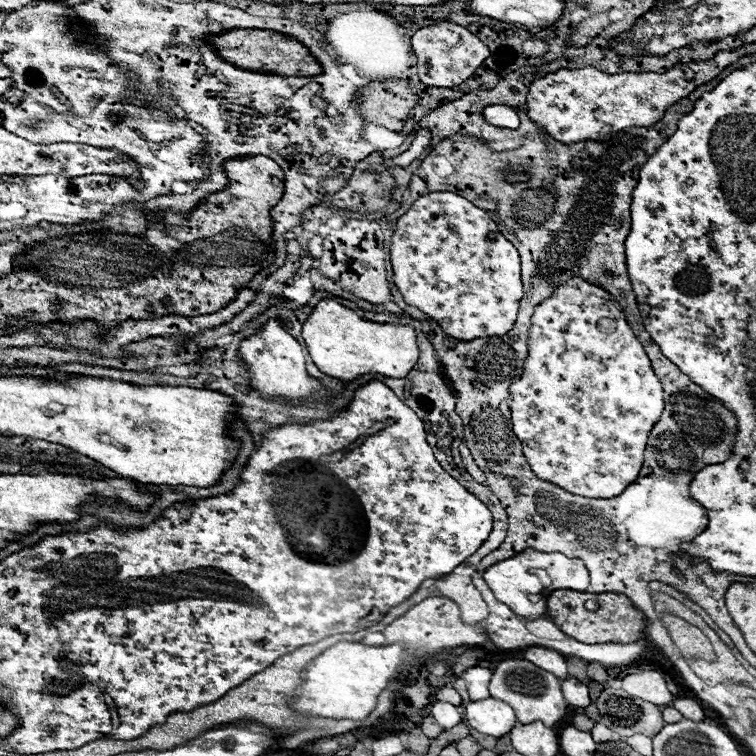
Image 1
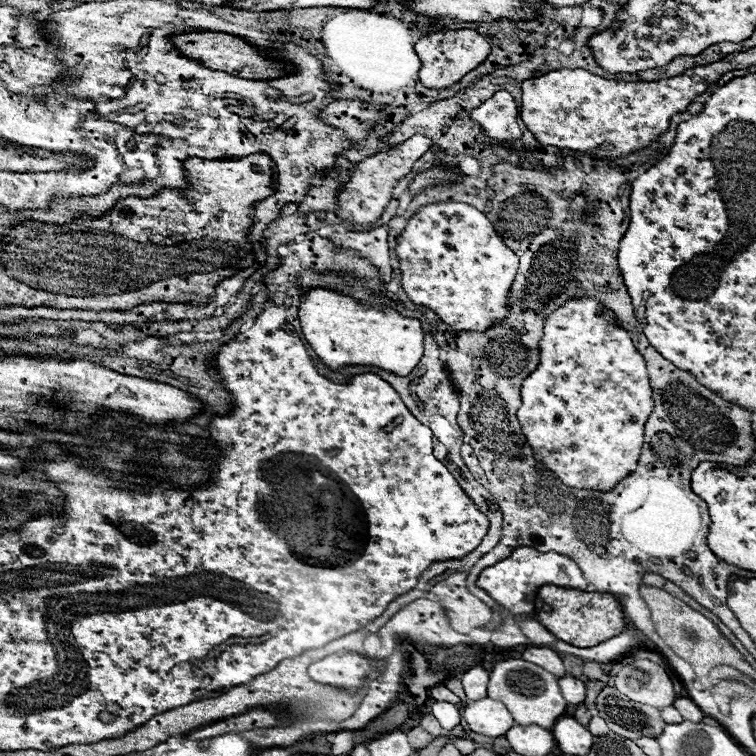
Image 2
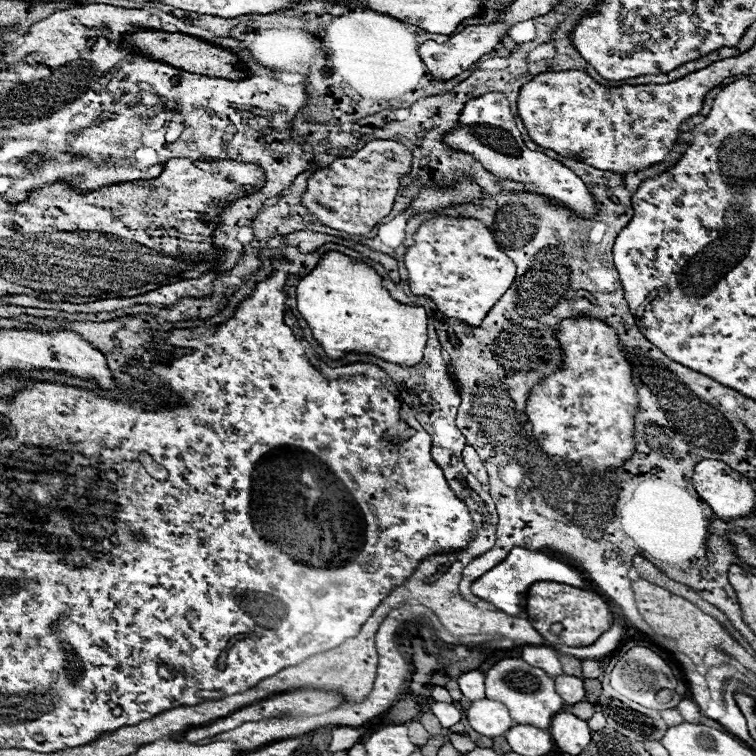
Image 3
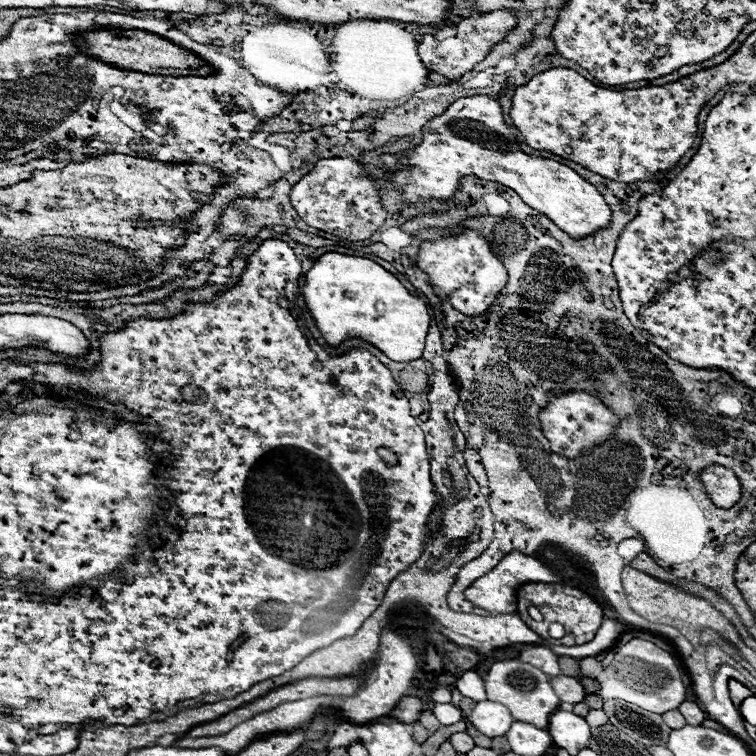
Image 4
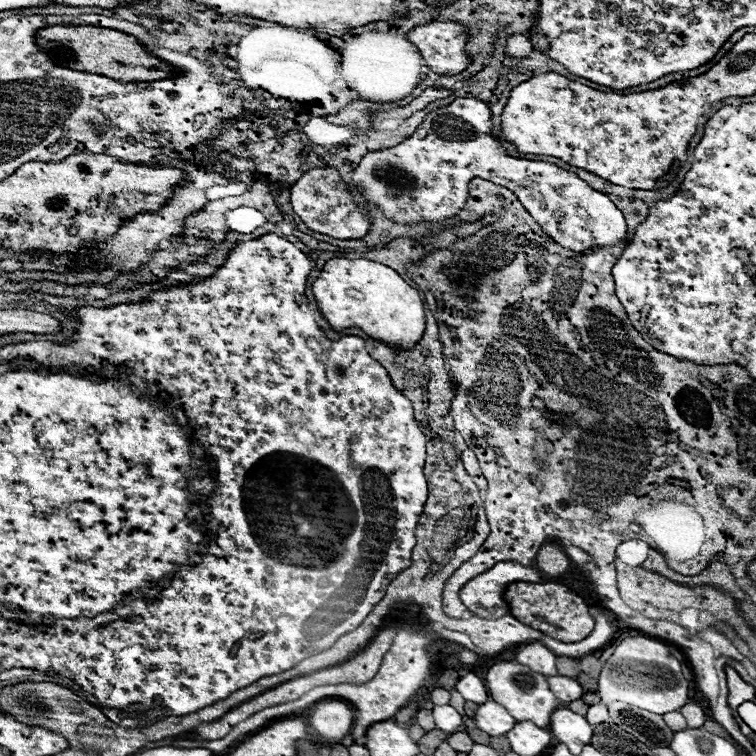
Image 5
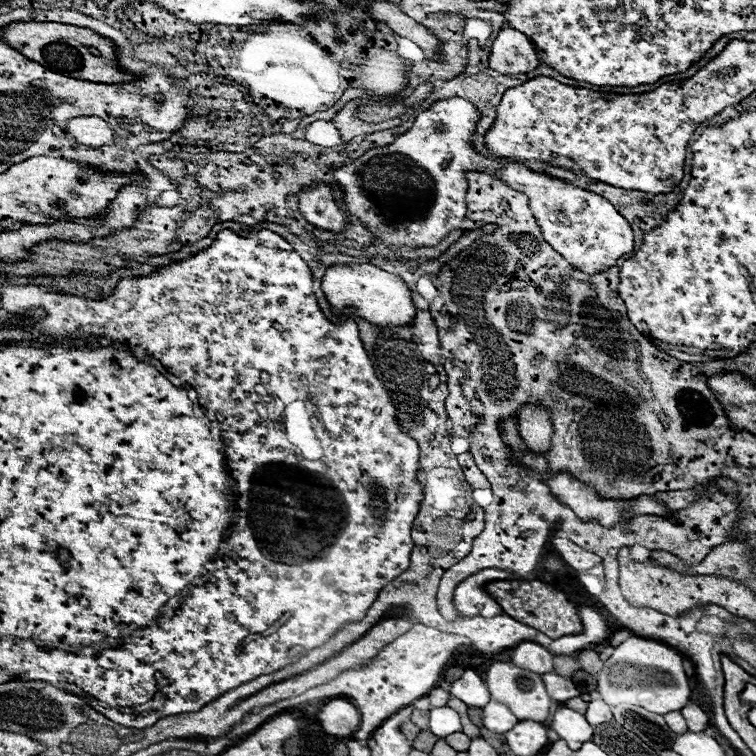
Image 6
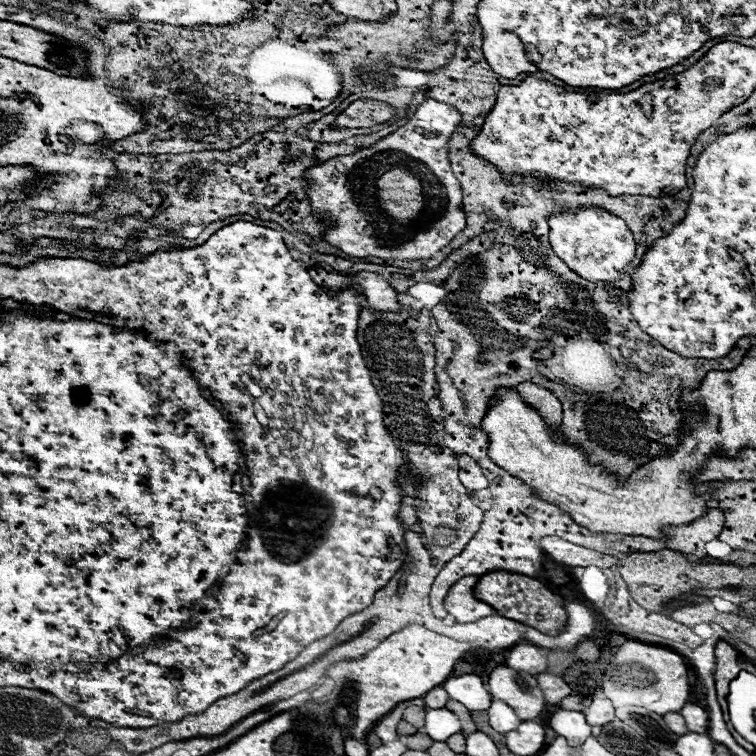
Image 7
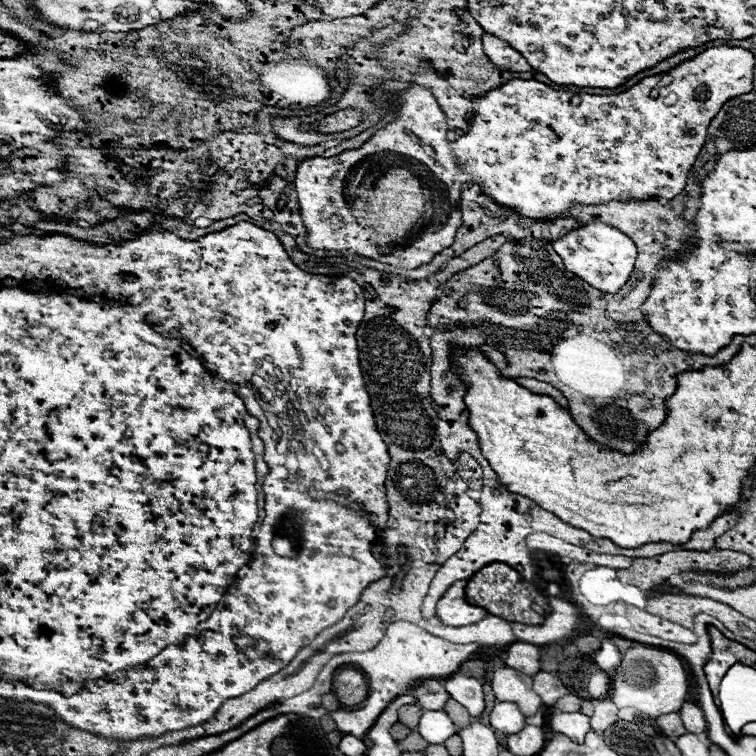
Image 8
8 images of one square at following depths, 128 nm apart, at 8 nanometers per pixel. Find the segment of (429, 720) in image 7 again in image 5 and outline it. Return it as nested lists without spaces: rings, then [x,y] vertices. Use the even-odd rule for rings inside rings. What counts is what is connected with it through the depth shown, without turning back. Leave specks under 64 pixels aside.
[[[444,704],[444,706],[434,706],[434,722],[436,722],[436,728],[446,732],[446,734],[452,734],[456,732],[456,728],[462,724],[462,716],[450,706],[450,704]]]

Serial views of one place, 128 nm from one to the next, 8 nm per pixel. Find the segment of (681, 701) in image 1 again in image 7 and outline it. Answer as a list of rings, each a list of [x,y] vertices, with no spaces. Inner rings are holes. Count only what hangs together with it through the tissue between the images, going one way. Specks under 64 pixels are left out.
[[[686,704],[680,714],[684,716],[686,726],[688,726],[690,732],[706,732],[706,728],[708,728],[708,714],[700,706]]]

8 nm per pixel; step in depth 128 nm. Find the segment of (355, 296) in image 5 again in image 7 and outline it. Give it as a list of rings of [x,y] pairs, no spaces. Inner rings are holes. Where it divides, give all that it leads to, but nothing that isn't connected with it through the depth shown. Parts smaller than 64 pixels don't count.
[[[358,272],[352,276],[362,288],[372,310],[400,310],[394,288],[378,274]]]

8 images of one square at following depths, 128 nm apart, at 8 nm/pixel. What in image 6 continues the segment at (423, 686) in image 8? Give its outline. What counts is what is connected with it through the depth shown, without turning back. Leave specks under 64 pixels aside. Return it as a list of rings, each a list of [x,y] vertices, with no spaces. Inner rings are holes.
[[[434,688],[428,692],[428,700],[432,706],[446,706],[450,694],[444,690],[444,688]]]

